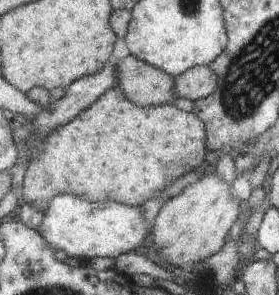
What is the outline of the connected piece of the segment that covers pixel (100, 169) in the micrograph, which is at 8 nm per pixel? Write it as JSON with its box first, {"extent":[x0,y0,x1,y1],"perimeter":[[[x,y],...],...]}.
{"extent":[20,87,210,212],"perimeter":[[[119,87],[108,90],[93,106],[47,138],[45,152],[26,170],[20,201],[47,212],[57,194],[74,194],[89,202],[115,201],[144,208],[167,186],[201,171],[210,162],[206,126],[193,112],[180,110],[172,103],[140,107],[127,100]]]}

